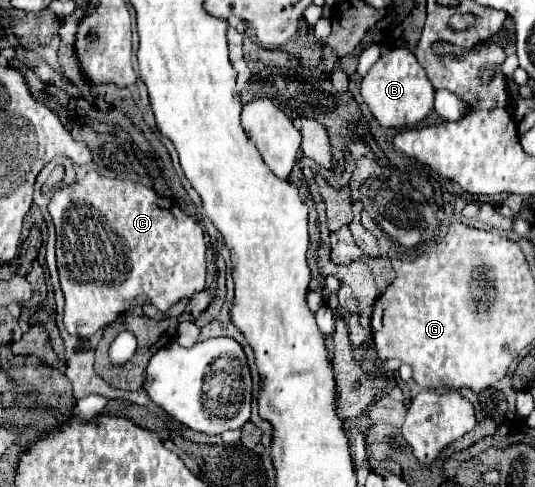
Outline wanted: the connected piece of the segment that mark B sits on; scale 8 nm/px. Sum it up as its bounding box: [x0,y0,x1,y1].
[362,47,434,127]

